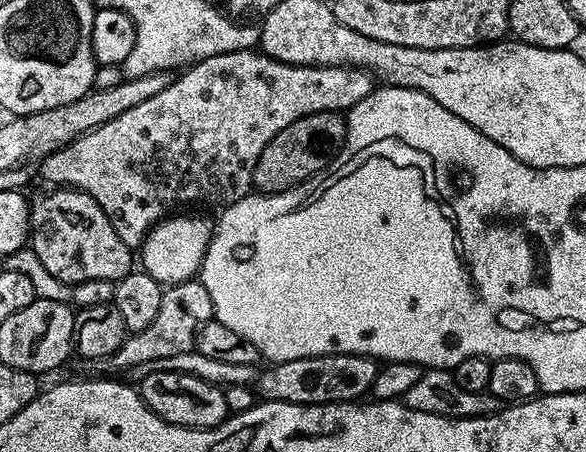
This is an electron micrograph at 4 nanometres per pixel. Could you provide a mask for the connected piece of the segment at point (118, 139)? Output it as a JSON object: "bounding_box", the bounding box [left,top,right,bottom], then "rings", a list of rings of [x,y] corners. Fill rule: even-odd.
{"bounding_box":[38,48,374,248],"rings":[[[256,48],[215,54],[209,58],[203,58],[201,62],[187,67],[179,76],[173,77],[172,83],[162,88],[158,96],[150,96],[150,100],[128,109],[127,112],[122,112],[122,116],[114,116],[114,120],[106,120],[106,124],[94,128],[89,134],[83,134],[81,138],[75,138],[62,149],[55,150],[50,156],[46,156],[46,160],[39,163],[38,174],[39,177],[42,176],[46,181],[52,182],[48,184],[67,184],[69,187],[81,190],[84,194],[89,194],[100,205],[102,212],[106,212],[110,224],[114,224],[114,232],[118,232],[122,244],[130,248],[140,248],[144,245],[148,234],[176,210],[174,208],[179,202],[209,202],[212,206],[223,208],[253,193],[252,173],[258,156],[262,148],[266,148],[266,144],[270,144],[270,140],[274,140],[274,136],[282,132],[282,128],[290,128],[294,120],[302,120],[302,116],[310,116],[314,112],[351,110],[354,104],[358,104],[358,100],[372,94],[374,89],[372,81],[374,81],[373,75],[367,70],[361,70],[358,66],[295,66],[274,60],[269,54]]]}

